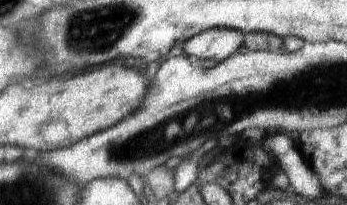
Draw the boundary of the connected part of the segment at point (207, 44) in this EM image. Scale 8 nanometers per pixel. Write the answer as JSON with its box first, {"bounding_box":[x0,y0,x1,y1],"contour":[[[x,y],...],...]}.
{"bounding_box":[184,28,244,64],"contour":[[[213,28],[210,30],[203,30],[200,34],[192,37],[184,43],[185,55],[189,56],[195,63],[200,64],[205,59],[213,59],[222,62],[228,57],[235,54],[236,51],[243,46],[244,32],[229,28]]]}

